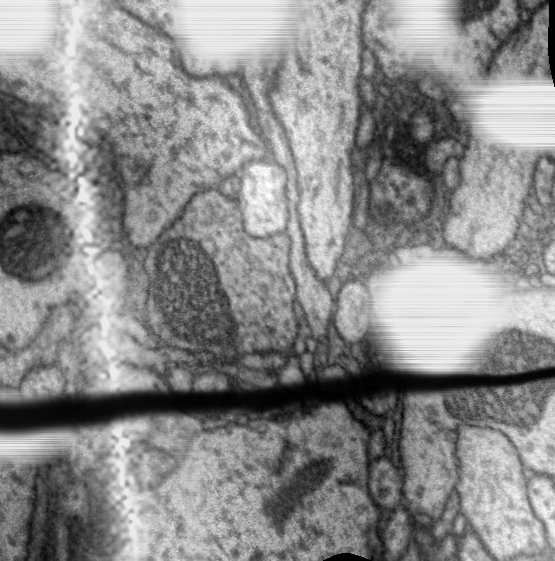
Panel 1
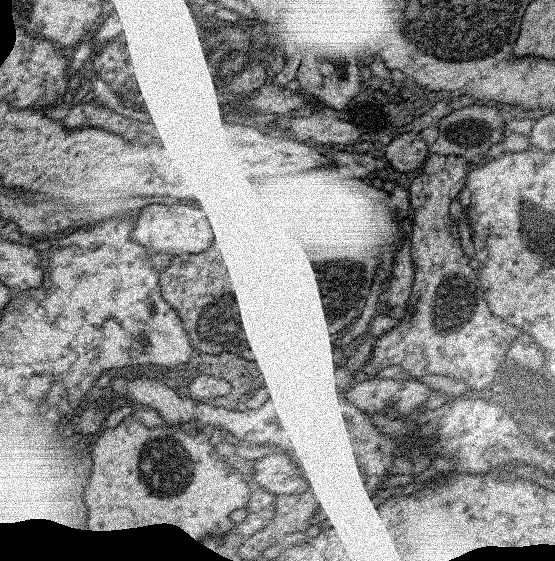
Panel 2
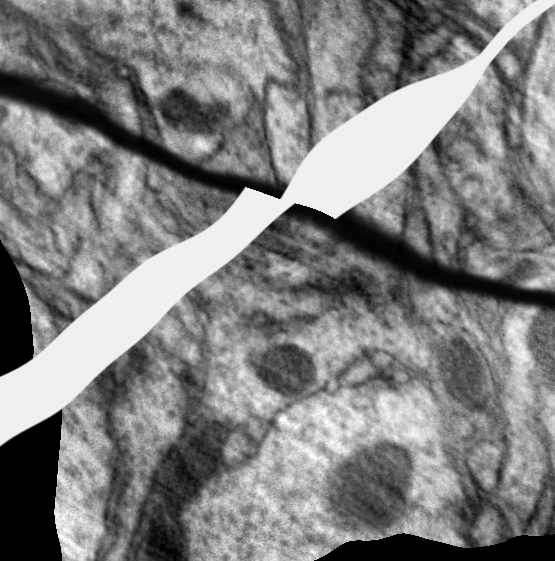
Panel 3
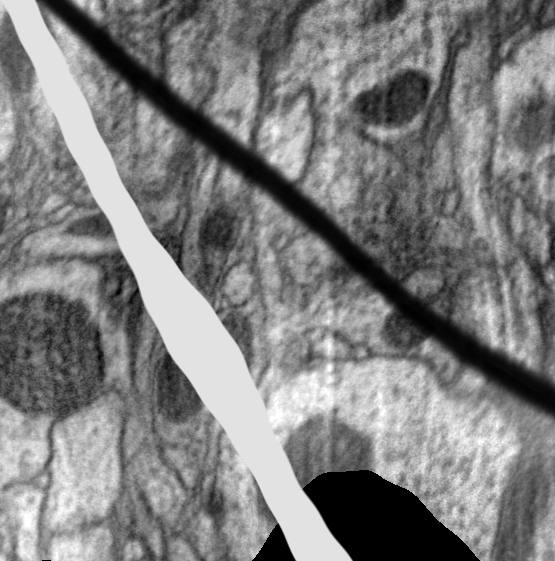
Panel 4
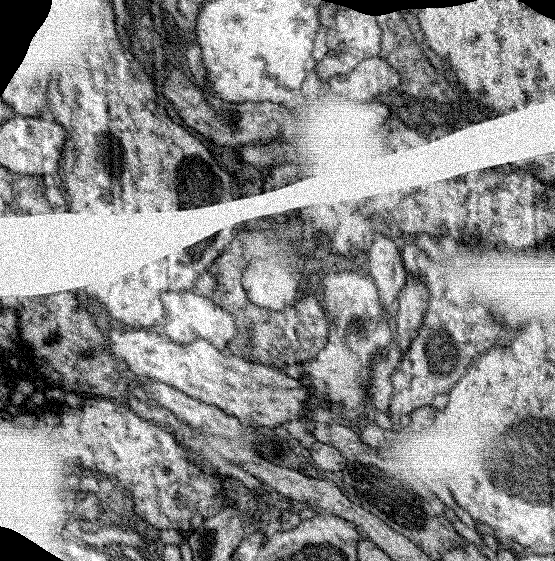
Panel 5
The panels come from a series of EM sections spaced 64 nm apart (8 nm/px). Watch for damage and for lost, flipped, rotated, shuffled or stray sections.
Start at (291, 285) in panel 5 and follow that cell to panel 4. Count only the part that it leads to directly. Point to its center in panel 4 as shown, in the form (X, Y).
(347, 191)

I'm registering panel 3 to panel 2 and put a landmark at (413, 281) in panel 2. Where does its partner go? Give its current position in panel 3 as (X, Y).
(296, 314)

